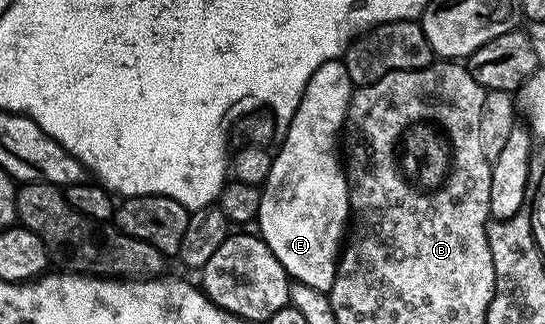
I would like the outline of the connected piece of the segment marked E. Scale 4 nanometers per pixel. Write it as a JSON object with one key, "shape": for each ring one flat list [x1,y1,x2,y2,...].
{"shape":[[342,60,321,64,321,68,317,68,313,76,309,76,309,84,305,84,301,104,297,104,297,112,293,112,293,120,282,135,283,143,282,138,278,143,279,151,274,151,269,176,263,181,259,195,258,237,263,239,273,256,281,260,288,278,324,292,330,292,333,288,341,247,344,245,351,217,347,172,341,157,341,135,345,130,352,93,349,72]]}

